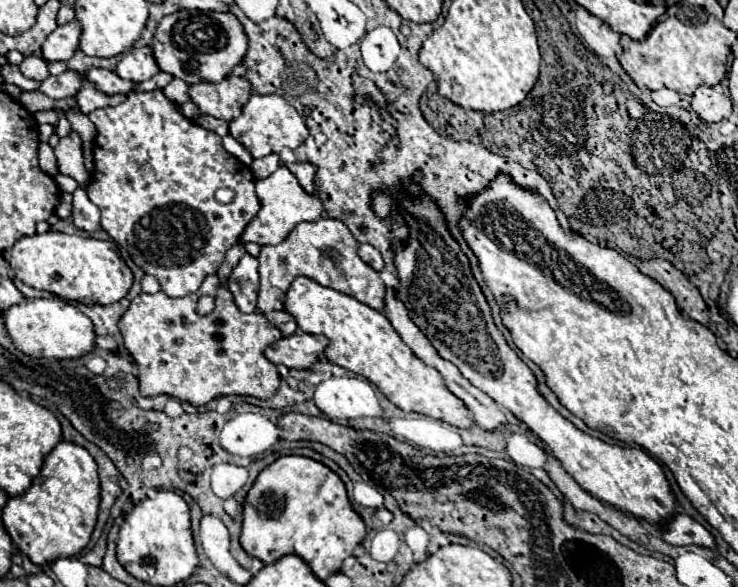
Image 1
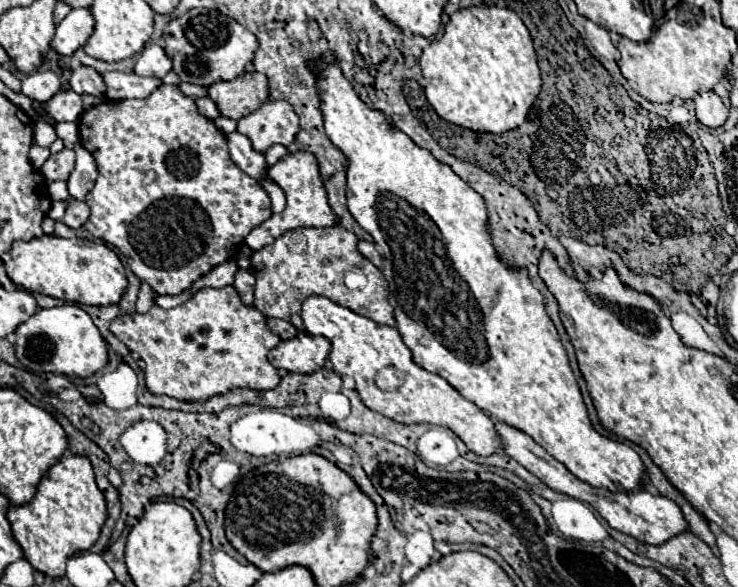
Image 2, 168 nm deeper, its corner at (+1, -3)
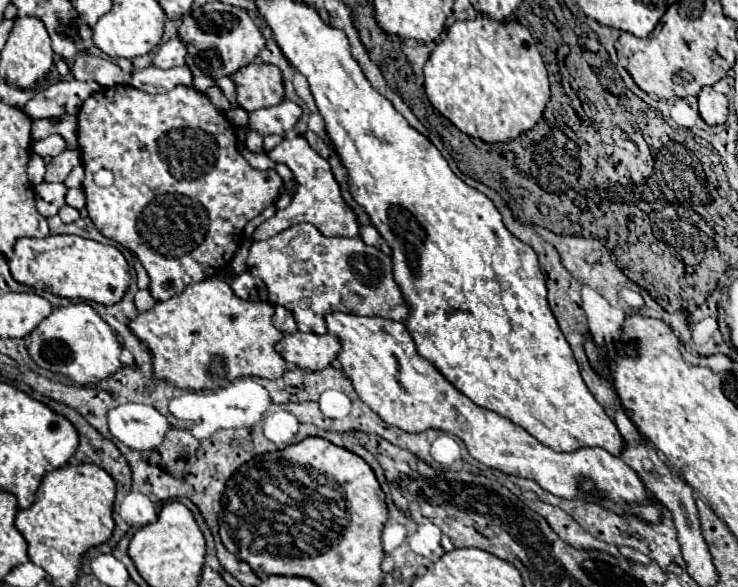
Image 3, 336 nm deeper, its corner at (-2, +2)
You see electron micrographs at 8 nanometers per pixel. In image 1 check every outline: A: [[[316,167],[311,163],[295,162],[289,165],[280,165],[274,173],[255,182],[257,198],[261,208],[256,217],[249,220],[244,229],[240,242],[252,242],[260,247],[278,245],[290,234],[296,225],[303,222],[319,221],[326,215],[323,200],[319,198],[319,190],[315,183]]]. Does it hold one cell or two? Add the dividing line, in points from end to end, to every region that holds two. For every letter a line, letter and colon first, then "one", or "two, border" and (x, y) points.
A: two, border (287, 165), (287, 168), (295, 176), (299, 184), (309, 193), (318, 196)

